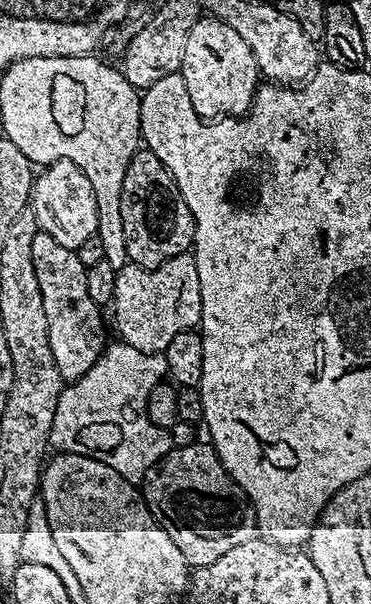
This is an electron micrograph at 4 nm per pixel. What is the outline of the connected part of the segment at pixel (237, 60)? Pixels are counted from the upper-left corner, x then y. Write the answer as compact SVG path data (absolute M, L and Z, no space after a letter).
M201 17L185 41L185 57L181 68L181 78L189 93L191 108L200 119L214 121L220 117L242 117L251 110L251 100L255 98L261 83L259 66L244 39L225 21Z

